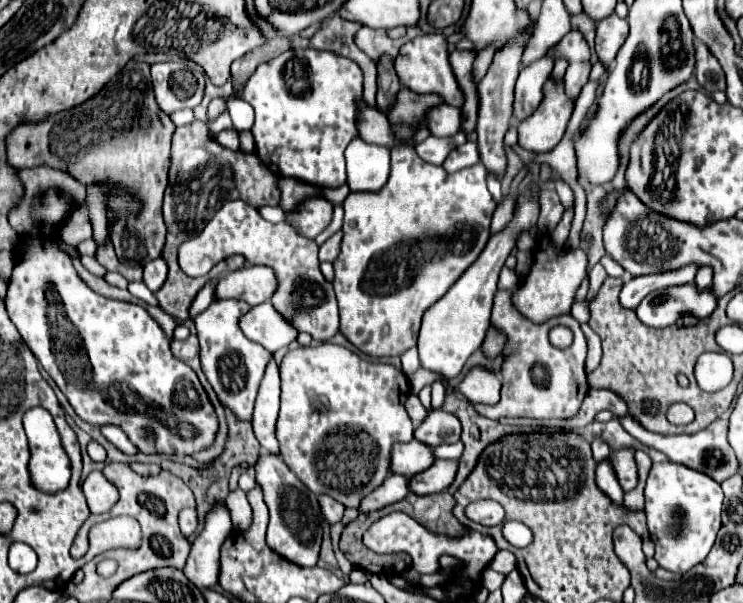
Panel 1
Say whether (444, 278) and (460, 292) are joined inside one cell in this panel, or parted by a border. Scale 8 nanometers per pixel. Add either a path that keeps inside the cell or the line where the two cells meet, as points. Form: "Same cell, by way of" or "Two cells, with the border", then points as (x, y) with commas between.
Two cells, with the border (433, 305), (438, 300), (441, 300), (446, 295), (446, 292), (450, 291), (450, 288), (458, 281), (458, 278), (464, 272), (467, 272), (471, 265)

